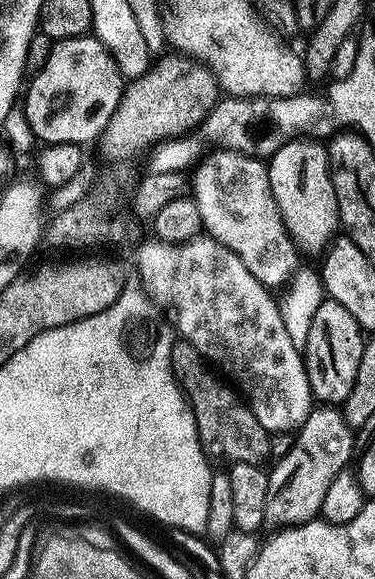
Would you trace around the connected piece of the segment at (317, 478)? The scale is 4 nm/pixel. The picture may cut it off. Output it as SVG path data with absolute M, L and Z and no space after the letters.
M314 408L309 411L307 420L301 425L300 430L296 431L293 439L293 447L291 452L287 452L287 456L276 459L275 465L269 470L269 483L267 484L267 512L265 513L265 526L271 528L288 528L290 526L301 526L305 522L312 522L321 513L321 505L323 504L323 496L327 492L327 487L331 484L331 480L335 480L335 476L339 476L339 472L343 472L349 465L349 457L353 454L353 434L355 438L355 430L345 423L345 418L340 414L337 408Z

